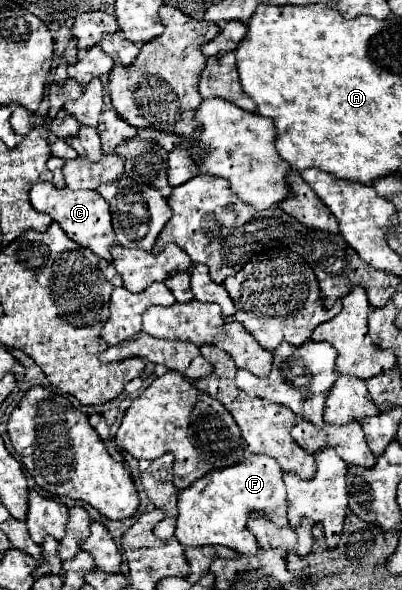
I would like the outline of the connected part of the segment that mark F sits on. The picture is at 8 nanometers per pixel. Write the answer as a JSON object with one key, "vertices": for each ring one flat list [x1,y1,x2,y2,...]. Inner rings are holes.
{"vertices":[[248,455,234,467,204,475,178,495,176,539,184,547,224,545,242,555,256,553,258,543,248,531,250,513,262,513,278,527,288,525,288,503,282,475,284,471,276,459,268,455]]}

